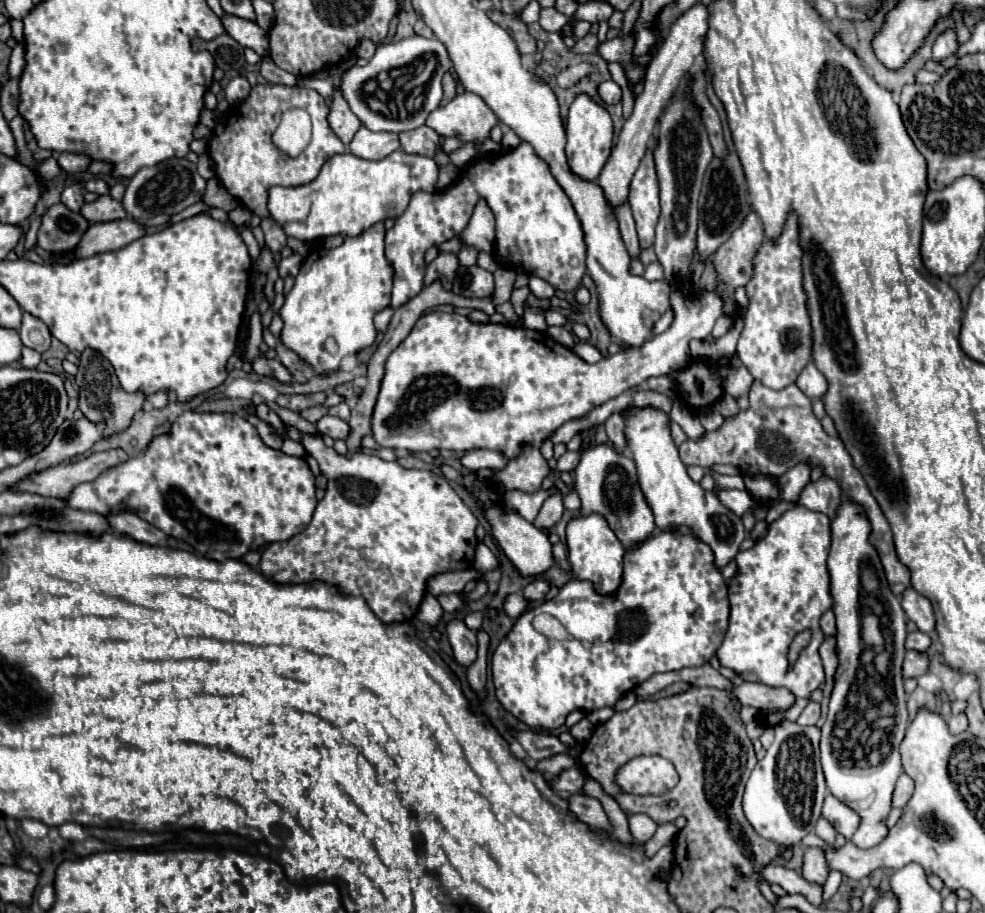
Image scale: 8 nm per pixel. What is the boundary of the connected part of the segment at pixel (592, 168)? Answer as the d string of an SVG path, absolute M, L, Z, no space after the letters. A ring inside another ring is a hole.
M578 95L574 99L566 119L566 157L574 175L578 175L584 181L598 179L600 169L604 167L612 151L612 131L612 119L602 105L594 103L588 95Z

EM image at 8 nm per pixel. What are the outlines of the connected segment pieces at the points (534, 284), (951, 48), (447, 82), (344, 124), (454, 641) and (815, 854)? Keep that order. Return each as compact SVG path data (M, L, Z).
M530 277L530 285L528 287L538 299L552 299L556 295L554 287L550 283L546 283L544 279L538 279L538 277Z
M946 31L942 35L938 35L936 43L934 43L934 49L932 49L932 61L940 63L942 59L954 55L958 49L958 43L956 43L956 33L954 31Z
M450 73L444 75L444 81L442 83L444 83L444 99L442 99L440 105L444 107L444 105L448 105L454 99L454 95L456 95L456 83L454 83L454 79L452 79Z
M334 91L334 103L330 103L328 123L344 145L350 145L352 137L356 135L356 129L362 127L360 119L352 113L352 109L348 109L348 103L344 101L340 91Z
M452 621L448 625L448 641L454 649L454 657L460 665L470 667L476 661L478 641L474 631L470 631L462 621Z
M808 847L804 853L804 867L802 867L802 877L808 883L816 883L816 885L824 885L828 879L828 867L822 855L822 849L814 849Z

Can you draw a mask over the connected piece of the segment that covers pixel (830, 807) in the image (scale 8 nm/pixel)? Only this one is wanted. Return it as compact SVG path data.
M826 795L822 817L836 829L836 833L844 835L844 839L850 839L854 835L854 831L858 829L858 821L860 821L858 813L852 811L842 801L838 801L834 795Z

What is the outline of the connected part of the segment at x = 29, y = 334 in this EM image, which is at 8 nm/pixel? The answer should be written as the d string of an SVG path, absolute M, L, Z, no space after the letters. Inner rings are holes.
M24 313L22 317L22 327L20 327L20 339L24 343L24 347L30 347L38 353L46 353L50 349L50 341L52 341L52 335L48 331L48 327L32 317L30 313Z

